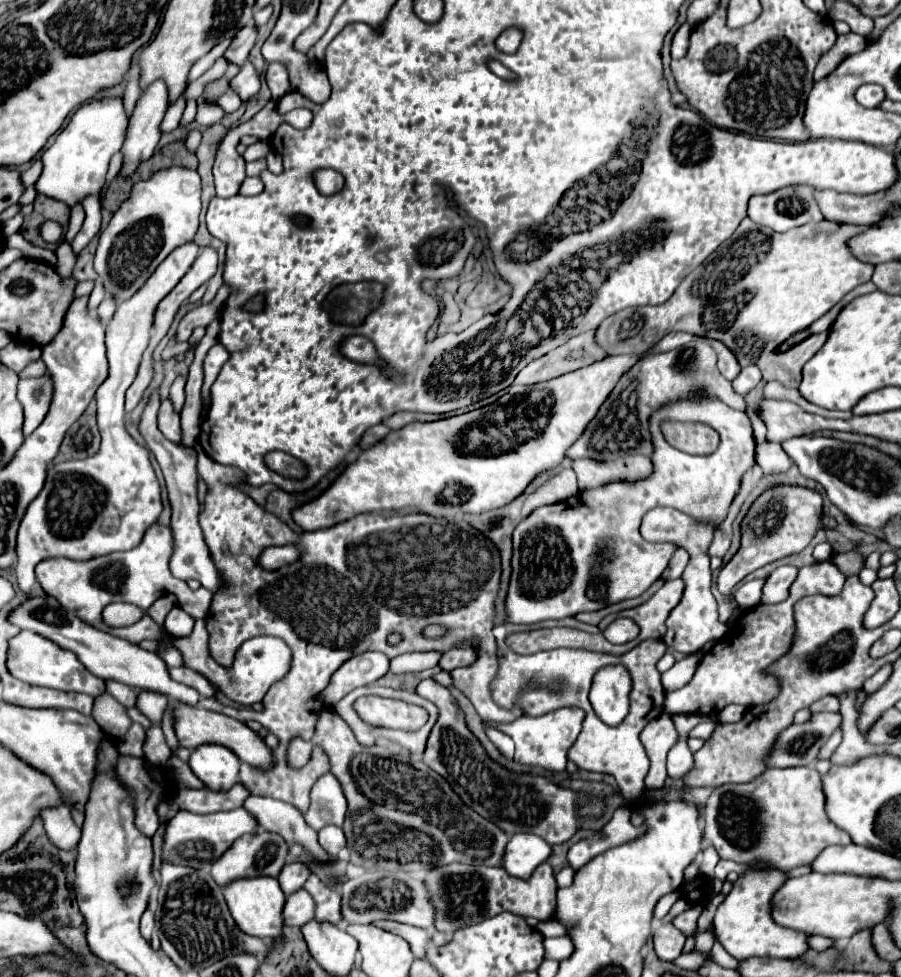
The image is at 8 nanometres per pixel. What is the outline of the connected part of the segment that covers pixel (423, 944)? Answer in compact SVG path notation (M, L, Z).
M375 922L379 928L383 930L389 930L401 938L405 938L415 954L415 958L425 958L425 950L427 950L427 944L431 942L431 934L427 930L421 930L421 928L413 928L413 926L405 926L405 924L397 924L397 922Z

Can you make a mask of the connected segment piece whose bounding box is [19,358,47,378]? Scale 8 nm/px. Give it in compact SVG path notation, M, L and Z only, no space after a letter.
M39 358L39 360L35 360L35 362L31 362L19 376L21 378L27 378L27 376L35 376L35 378L39 378L39 376L43 376L45 374L45 364L43 364L43 360Z

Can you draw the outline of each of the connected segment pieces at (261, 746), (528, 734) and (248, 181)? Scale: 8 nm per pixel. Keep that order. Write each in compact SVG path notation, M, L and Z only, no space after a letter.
M175 702L173 704L173 724L175 724L175 734L177 734L179 744L189 748L189 750L193 750L201 744L223 744L229 750L233 750L243 762L249 762L251 766L265 770L265 768L271 768L271 764L273 764L271 750L265 746L263 738L235 718L229 718L225 714L211 712L211 710L205 710L205 708L195 708L195 706Z
M561 708L561 710L553 710L537 718L535 716L517 718L511 724L501 724L499 730L507 732L515 740L515 760L517 762L561 772L565 770L565 764L567 764L567 752L575 744L581 732L583 718L585 718L585 712L581 708Z
M245 178L241 188L239 188L239 194L243 194L243 196L255 196L255 194L261 194L261 192L263 192L261 178Z

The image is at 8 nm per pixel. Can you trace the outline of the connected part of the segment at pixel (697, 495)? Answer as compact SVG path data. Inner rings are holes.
M685 400L677 402L671 408L657 410L651 420L651 434L653 434L653 474L637 484L613 482L595 490L579 492L575 498L569 498L559 504L541 506L529 518L525 518L513 532L513 576L507 594L507 612L509 622L515 624L535 624L543 620L561 620L567 616L575 616L579 612L593 612L601 610L609 604L637 598L641 596L667 568L673 552L677 550L671 542L647 542L641 532L641 518L655 506L671 506L685 514L691 514L699 520L711 520L713 526L719 524L739 490L741 476L753 466L755 462L755 438L751 432L751 424L745 412L737 412L725 406L719 400ZM673 416L689 416L689 422L709 424L719 434L719 448L715 454L709 456L691 456L685 454L671 444L661 434L661 422L673 420Z

